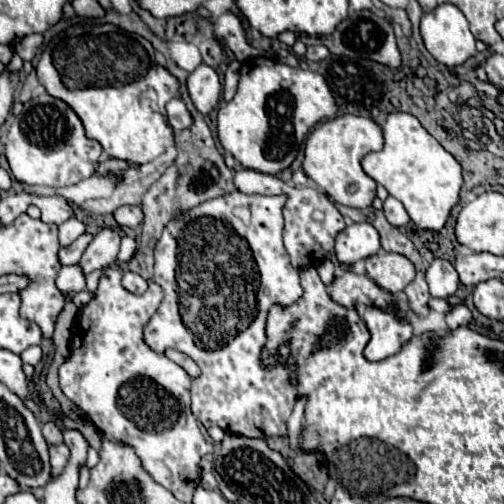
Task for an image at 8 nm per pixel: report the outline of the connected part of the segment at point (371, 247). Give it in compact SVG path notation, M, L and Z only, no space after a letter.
M367 222L347 226L343 232L337 234L337 240L335 240L337 260L345 266L351 266L357 260L369 258L379 250L381 250L379 232Z

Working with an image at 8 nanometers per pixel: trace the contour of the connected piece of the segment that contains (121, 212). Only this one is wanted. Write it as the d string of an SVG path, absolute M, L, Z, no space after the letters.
M121 206L113 212L113 216L119 226L129 226L129 228L135 228L143 220L143 212L139 206Z

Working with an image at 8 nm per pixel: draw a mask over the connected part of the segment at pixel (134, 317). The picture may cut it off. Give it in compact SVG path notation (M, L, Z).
M105 268L99 280L97 298L93 298L79 312L79 326L73 328L71 356L59 368L59 384L63 394L83 408L97 430L111 442L127 444L139 456L143 470L163 488L171 490L181 502L191 502L193 490L199 482L199 462L205 454L213 452L213 446L203 438L195 416L191 414L189 388L191 376L171 362L165 354L159 354L149 348L143 338L143 328L157 312L163 300L163 290L155 282L149 284L143 296L127 294L121 286L121 272L117 268Z

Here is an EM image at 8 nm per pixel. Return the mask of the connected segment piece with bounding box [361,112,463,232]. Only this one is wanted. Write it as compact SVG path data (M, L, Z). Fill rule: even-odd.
M405 112L389 114L383 126L385 146L381 152L371 152L361 160L363 170L385 190L397 198L417 228L421 230L443 230L453 206L459 204L459 192L463 188L461 164L449 154L423 126L421 122Z

